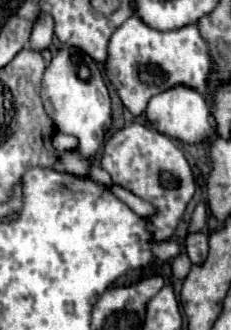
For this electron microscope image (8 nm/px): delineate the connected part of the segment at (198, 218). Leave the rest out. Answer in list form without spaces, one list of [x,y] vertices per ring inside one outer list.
[[[199,203],[199,205],[195,207],[195,211],[193,211],[193,217],[191,217],[189,231],[202,230],[203,225],[205,225],[205,215],[207,215],[207,211],[205,211],[205,203]]]

